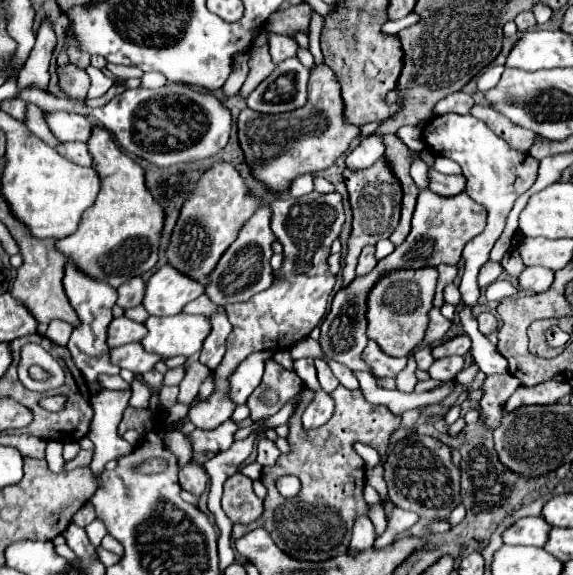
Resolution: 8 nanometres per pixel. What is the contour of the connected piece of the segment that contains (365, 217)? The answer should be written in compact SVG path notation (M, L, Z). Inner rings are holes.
M380 159L372 167L362 169L362 171L344 171L344 183L348 187L350 195L350 205L352 205L352 231L348 237L348 249L344 257L344 267L342 267L342 289L346 289L354 279L356 279L356 261L366 245L376 245L380 239L388 239L400 219L400 199L402 199L402 189L392 171L388 169L386 161Z

